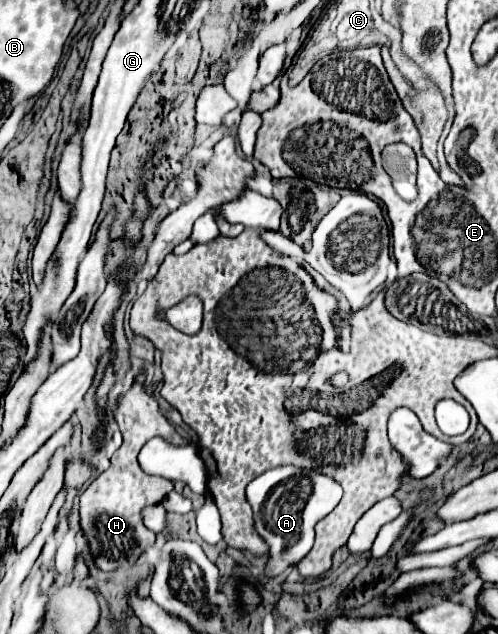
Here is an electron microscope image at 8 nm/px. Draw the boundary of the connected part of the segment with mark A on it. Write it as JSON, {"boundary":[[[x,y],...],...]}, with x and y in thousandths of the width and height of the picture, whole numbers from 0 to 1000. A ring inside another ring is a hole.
{"boundary":[[[560,733],[552,740],[532,743],[528,749],[520,749],[516,756],[508,756],[500,762],[496,784],[500,784],[500,793],[508,800],[512,838],[540,863],[536,888],[532,888],[532,910],[540,910],[540,913],[560,910],[580,894],[596,891],[624,869],[629,853],[633,853],[633,828],[637,828],[637,822],[645,815],[653,815],[669,800],[677,800],[677,793],[685,790],[685,781],[689,781],[689,771],[681,768],[681,762],[665,749],[653,749],[633,737],[608,740],[608,737],[596,737],[596,733]]]}

